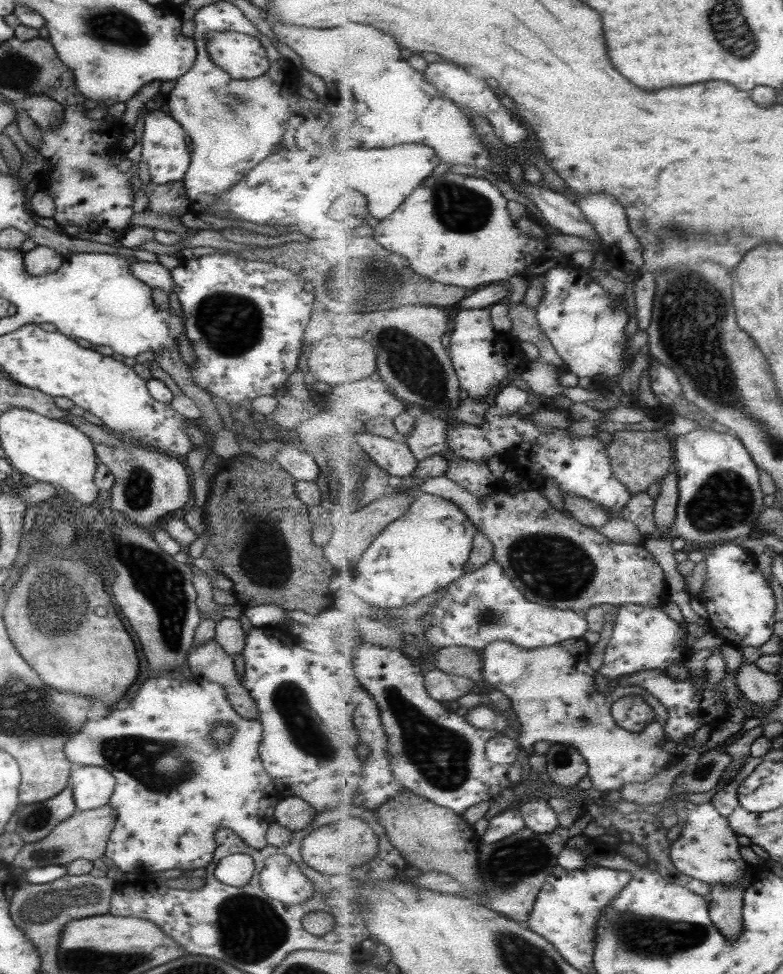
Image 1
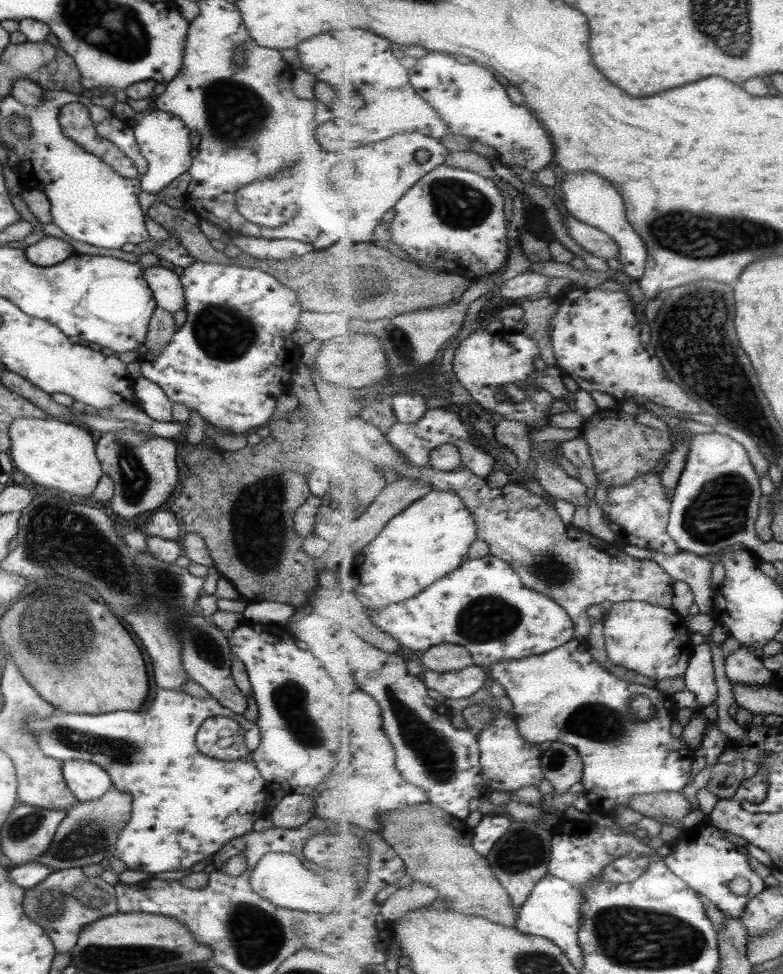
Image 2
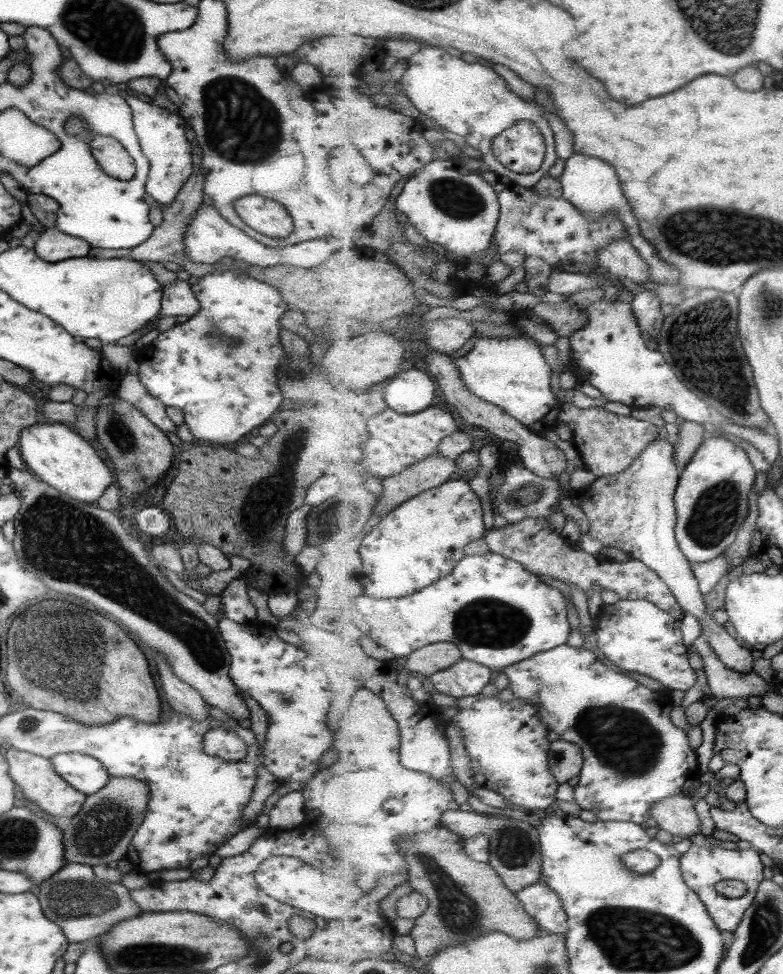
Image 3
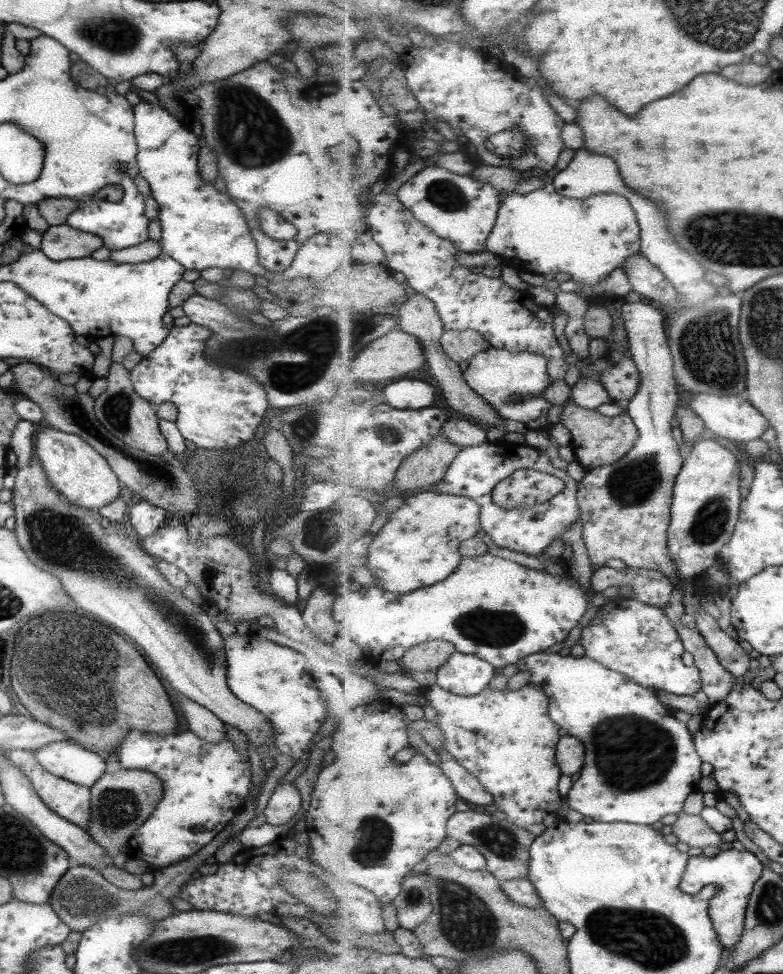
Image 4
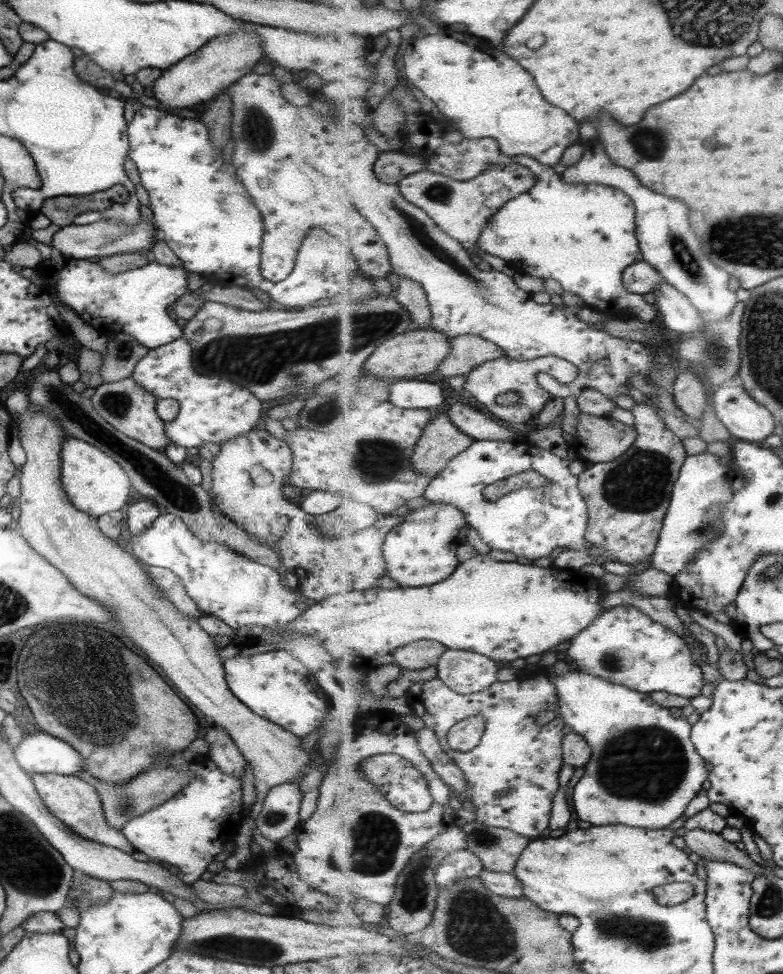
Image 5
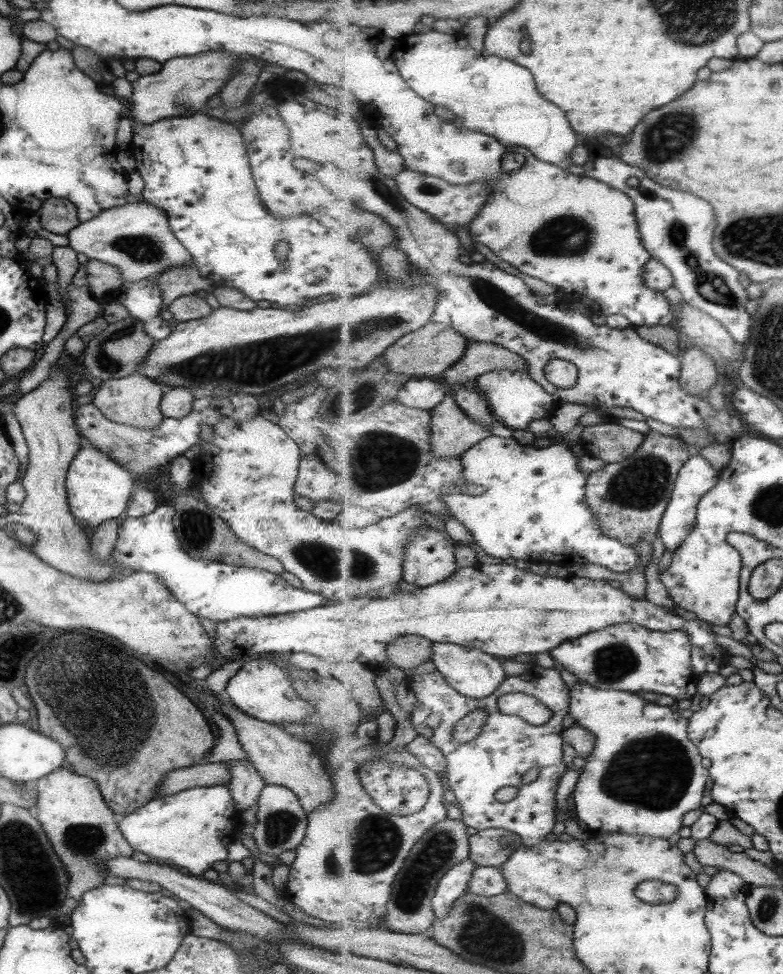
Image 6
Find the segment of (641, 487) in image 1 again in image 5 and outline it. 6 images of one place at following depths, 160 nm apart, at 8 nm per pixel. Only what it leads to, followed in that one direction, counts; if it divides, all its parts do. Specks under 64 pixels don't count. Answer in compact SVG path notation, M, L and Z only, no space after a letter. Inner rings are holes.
M580 411L574 441L578 459L592 463L611 463L635 444L639 434L610 416L598 417Z

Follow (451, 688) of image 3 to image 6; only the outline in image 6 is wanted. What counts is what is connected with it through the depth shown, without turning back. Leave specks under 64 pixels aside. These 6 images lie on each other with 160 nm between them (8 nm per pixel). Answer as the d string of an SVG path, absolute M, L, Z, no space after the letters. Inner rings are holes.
M434 642L432 662L451 686L471 698L485 698L493 694L508 677L501 661L494 655L453 642Z

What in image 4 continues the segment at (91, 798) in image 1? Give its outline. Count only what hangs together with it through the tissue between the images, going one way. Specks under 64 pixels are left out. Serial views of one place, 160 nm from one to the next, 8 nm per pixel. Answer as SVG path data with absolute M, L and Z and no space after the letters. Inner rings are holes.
M52 742L31 752L36 761L53 776L89 789L110 768L99 755L75 742Z

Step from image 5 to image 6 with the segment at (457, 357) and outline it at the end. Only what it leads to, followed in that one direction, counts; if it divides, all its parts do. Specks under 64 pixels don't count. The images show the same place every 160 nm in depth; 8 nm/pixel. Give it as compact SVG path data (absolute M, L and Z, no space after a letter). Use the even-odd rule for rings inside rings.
M470 341L462 361L451 366L443 376L453 384L468 384L493 370L526 370L529 363L507 347L489 342Z

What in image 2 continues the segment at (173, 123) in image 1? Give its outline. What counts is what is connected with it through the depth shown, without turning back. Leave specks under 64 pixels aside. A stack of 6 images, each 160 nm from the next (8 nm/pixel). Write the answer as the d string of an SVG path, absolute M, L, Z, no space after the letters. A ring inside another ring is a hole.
M154 108L133 126L133 134L139 152L146 160L147 170L140 177L140 189L149 194L156 194L165 186L171 186L171 180L185 173L191 166L189 156L188 128L171 113Z

